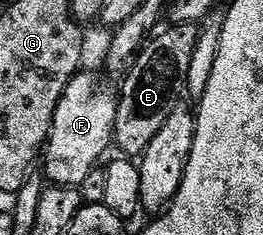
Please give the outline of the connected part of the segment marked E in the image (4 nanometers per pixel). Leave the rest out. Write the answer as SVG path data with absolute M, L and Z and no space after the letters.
M179 23L167 28L167 31L159 30L134 56L133 63L121 80L123 83L116 109L114 143L126 157L141 156L148 149L152 137L156 137L156 133L164 129L168 113L172 113L172 109L180 101L186 86L188 65L192 62L192 49L198 38L199 28L192 23Z

